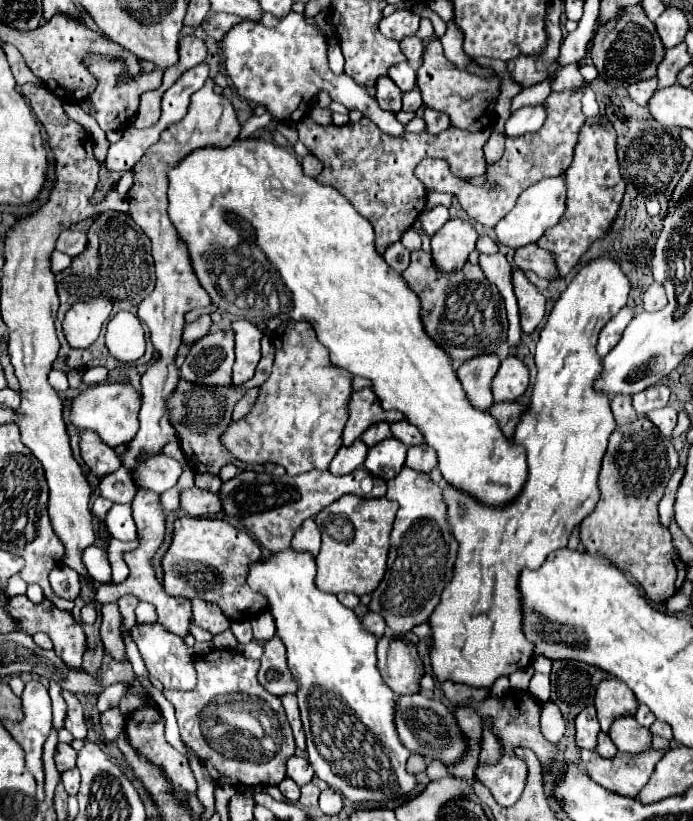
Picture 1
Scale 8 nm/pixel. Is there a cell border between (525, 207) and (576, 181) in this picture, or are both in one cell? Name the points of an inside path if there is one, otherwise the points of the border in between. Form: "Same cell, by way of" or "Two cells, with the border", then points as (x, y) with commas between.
Two cells, with the border (536, 243), (544, 235), (544, 232), (548, 228), (555, 226), (564, 215), (567, 200), (567, 186), (564, 175)

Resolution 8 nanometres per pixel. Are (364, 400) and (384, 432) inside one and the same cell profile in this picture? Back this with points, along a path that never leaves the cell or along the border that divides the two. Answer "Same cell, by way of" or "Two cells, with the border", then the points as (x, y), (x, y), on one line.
Two cells, with the border (361, 439), (362, 434), (370, 426), (372, 426), (372, 424), (377, 424), (378, 422), (389, 422), (390, 424)

